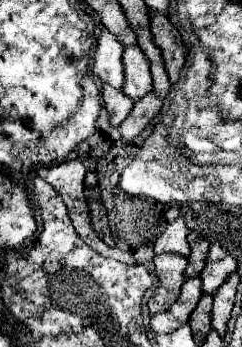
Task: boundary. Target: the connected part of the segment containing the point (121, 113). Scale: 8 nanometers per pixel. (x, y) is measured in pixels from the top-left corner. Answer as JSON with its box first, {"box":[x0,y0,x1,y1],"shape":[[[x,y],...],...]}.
{"box":[103,85,133,127],"shape":[[[103,85],[103,101],[109,111],[109,121],[113,127],[119,127],[133,107],[131,97],[127,97],[121,89],[115,89],[111,85]]]}

